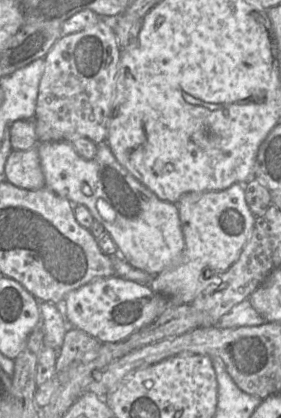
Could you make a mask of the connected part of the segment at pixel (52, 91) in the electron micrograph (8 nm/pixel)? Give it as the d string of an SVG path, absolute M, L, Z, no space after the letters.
M103 20L77 33L62 36L53 45L44 57L45 68L39 83L33 118L39 142L86 138L96 144L106 143L120 56L121 48L115 33Z

